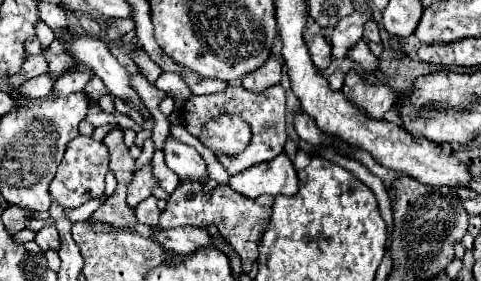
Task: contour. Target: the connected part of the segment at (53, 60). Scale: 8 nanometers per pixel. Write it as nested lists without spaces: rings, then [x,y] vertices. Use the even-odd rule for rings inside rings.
[[[43,52],[43,56],[45,56],[45,58],[47,58],[47,62],[49,62],[49,72],[51,72],[51,74],[61,74],[63,70],[67,70],[67,68],[71,68],[71,66],[73,66],[73,60],[71,60],[67,54],[51,56],[51,54]]]

